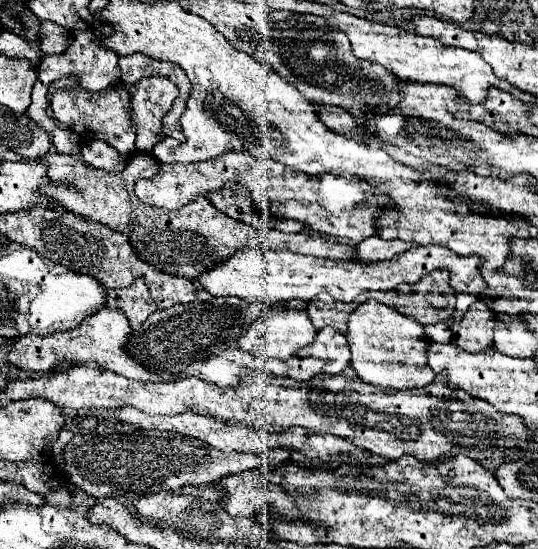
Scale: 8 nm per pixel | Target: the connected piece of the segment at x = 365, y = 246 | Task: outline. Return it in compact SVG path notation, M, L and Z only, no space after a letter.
M369 237L365 241L361 241L357 245L357 255L361 261L367 261L367 263L377 263L377 261L385 261L385 259L391 259L407 249L411 249L413 245L409 243L403 243L399 239L393 239L393 241L385 241L381 237Z

